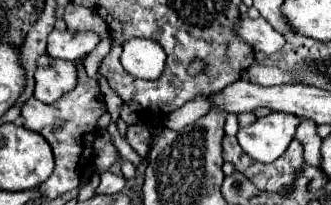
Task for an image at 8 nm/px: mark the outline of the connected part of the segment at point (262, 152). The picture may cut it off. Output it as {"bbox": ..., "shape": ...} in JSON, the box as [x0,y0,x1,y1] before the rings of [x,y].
{"bbox":[236,113,300,163],"shape":[[[270,113],[246,127],[240,127],[236,137],[240,147],[252,159],[272,163],[286,151],[286,147],[294,139],[294,127],[298,123],[300,119],[290,113]]]}

